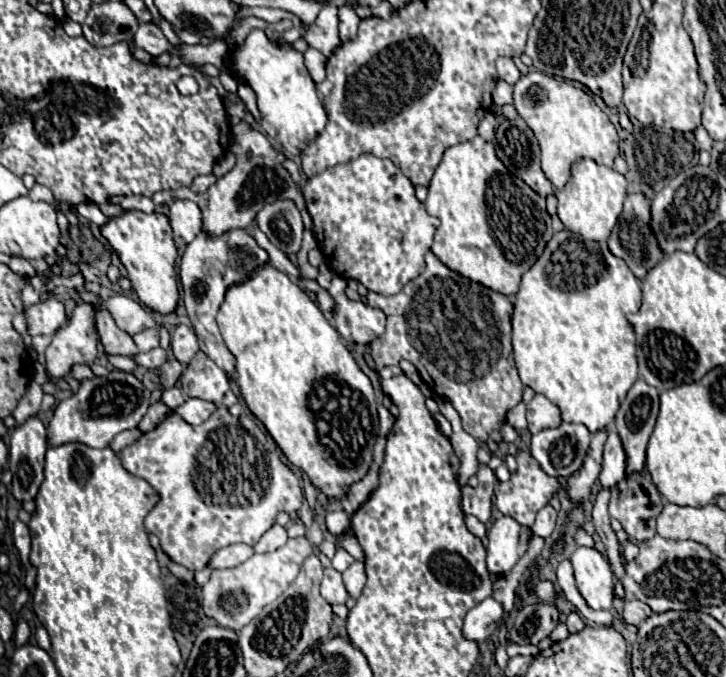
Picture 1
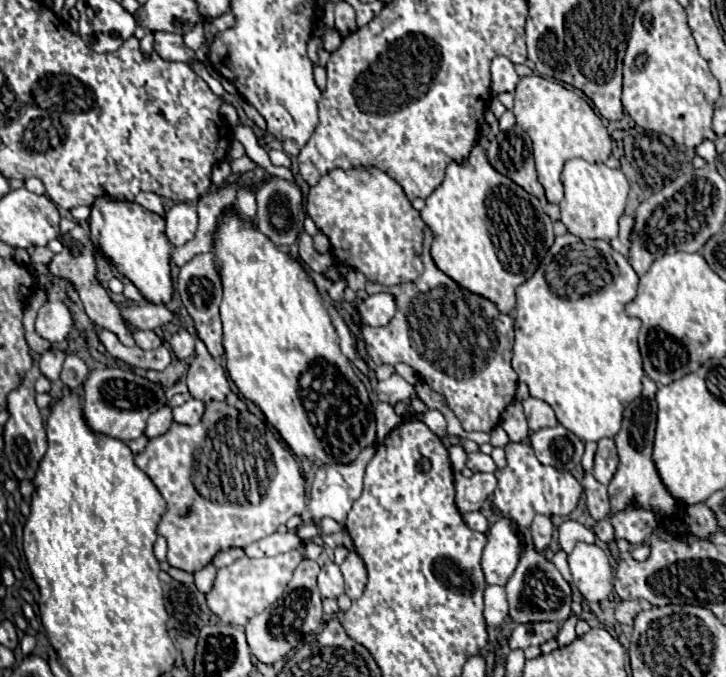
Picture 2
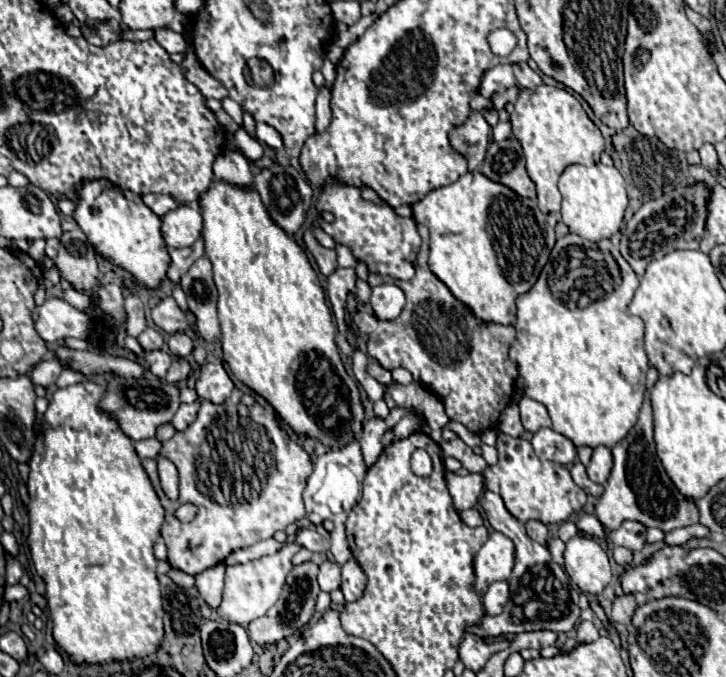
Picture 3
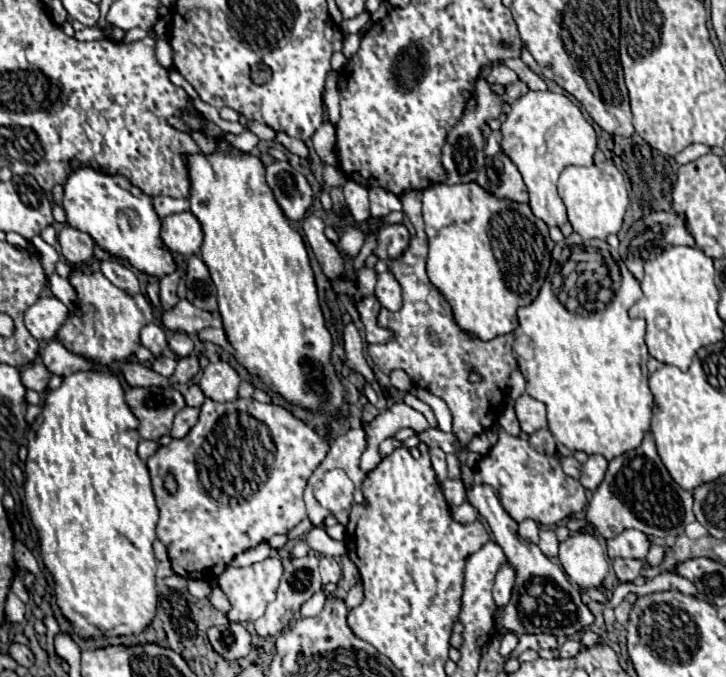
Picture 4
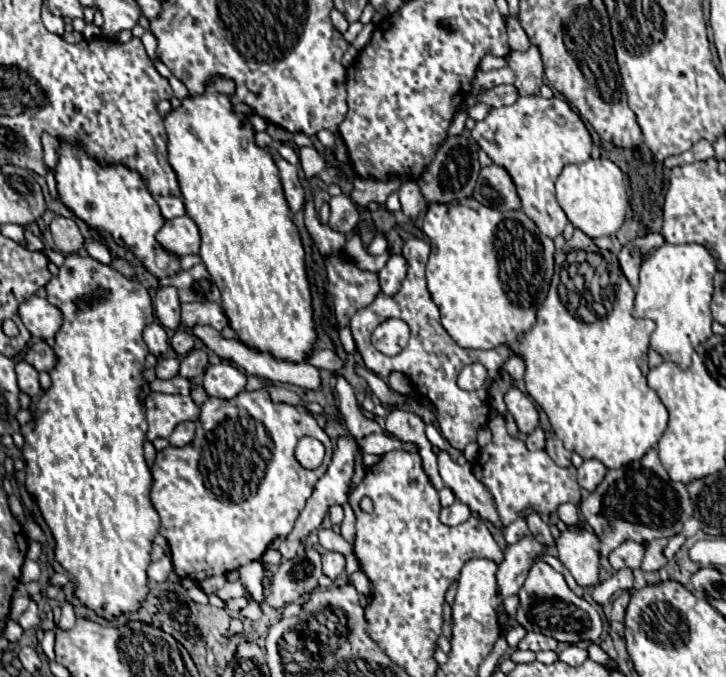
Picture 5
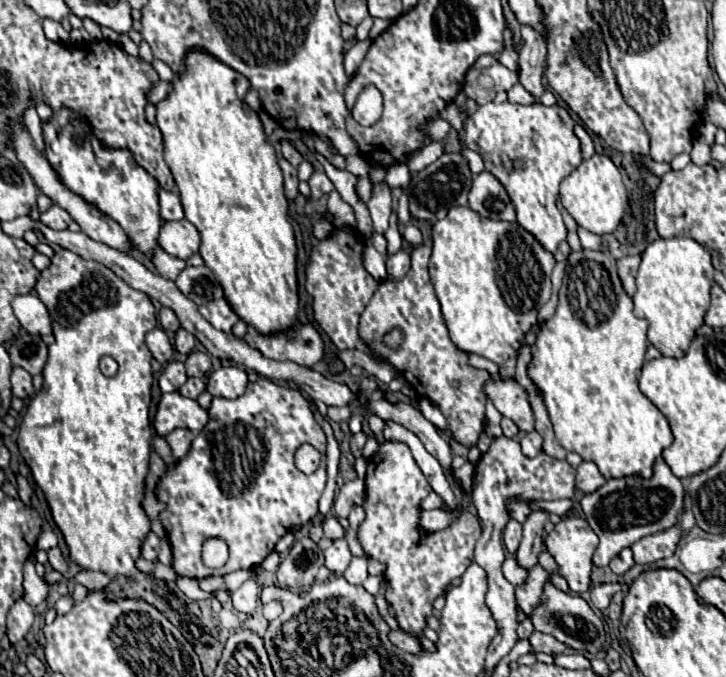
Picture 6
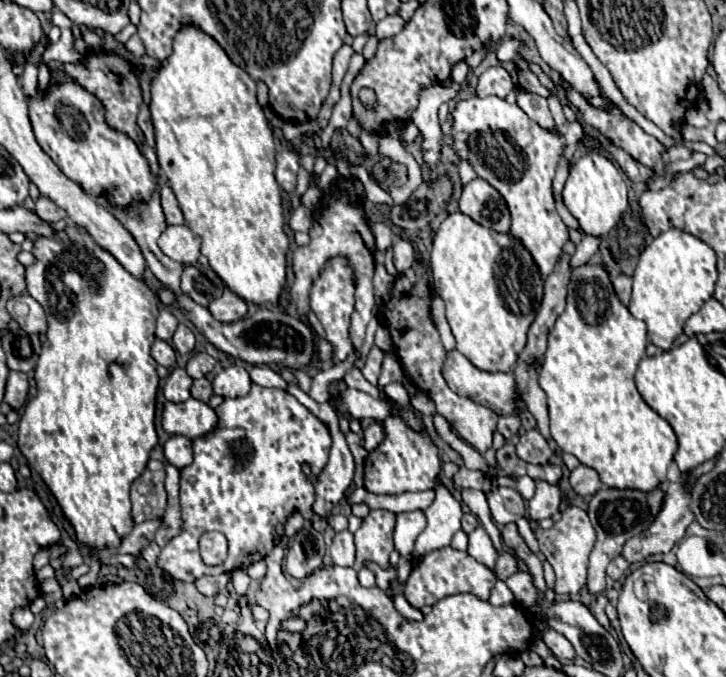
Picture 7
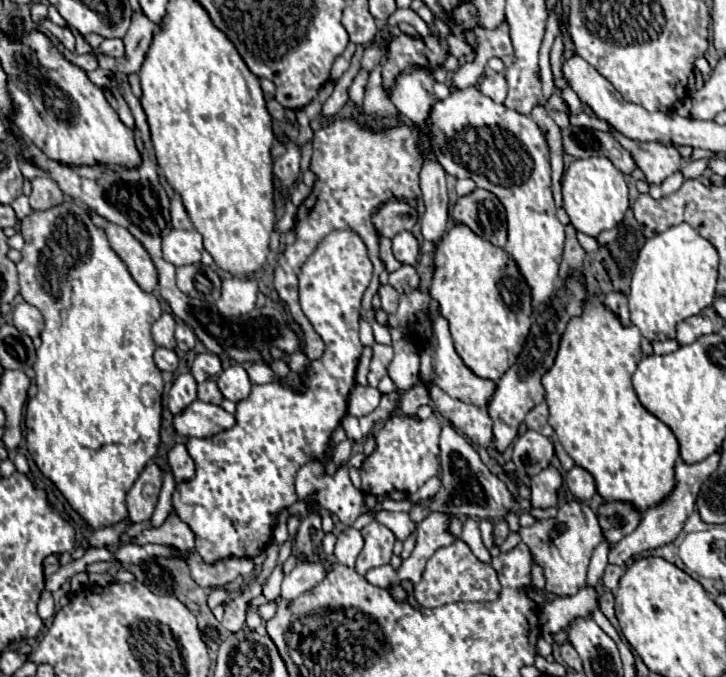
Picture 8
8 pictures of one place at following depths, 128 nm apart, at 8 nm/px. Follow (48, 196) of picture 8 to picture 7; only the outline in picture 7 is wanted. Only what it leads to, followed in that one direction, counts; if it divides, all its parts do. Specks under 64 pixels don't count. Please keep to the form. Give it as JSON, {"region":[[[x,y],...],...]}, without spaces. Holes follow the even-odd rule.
{"region":[[[42,194],[36,198],[36,214],[46,222],[56,222],[56,220],[66,218],[66,212],[60,206],[56,206],[50,198],[42,196]]]}

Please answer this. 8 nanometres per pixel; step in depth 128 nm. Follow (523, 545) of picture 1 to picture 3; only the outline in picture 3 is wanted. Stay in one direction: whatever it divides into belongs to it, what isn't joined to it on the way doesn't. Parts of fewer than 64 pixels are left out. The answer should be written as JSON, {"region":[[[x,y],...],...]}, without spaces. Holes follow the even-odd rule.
{"region":[[[494,532],[474,556],[474,588],[484,594],[496,580],[506,580],[514,566],[514,546],[504,534]]]}

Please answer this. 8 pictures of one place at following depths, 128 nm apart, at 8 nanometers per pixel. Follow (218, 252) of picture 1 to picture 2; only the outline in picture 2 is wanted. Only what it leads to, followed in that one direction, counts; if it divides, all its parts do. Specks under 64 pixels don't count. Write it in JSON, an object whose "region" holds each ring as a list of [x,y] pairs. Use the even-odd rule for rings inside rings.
{"region":[[[212,252],[198,254],[196,258],[192,258],[192,262],[184,264],[180,268],[178,294],[180,294],[182,304],[188,308],[190,316],[194,318],[198,336],[206,344],[208,352],[212,356],[222,356],[224,354],[224,348],[222,348],[222,324],[220,324],[220,314],[218,314],[218,306],[220,306],[220,300],[222,300],[222,286],[220,286],[218,270],[214,266],[214,254]]]}

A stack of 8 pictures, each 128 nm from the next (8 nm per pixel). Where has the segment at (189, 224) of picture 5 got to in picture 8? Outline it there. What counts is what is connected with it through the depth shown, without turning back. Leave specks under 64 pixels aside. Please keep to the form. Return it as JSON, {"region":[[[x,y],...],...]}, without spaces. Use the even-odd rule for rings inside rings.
{"region":[[[172,230],[162,238],[164,260],[174,266],[198,264],[202,250],[202,236],[196,230]]]}

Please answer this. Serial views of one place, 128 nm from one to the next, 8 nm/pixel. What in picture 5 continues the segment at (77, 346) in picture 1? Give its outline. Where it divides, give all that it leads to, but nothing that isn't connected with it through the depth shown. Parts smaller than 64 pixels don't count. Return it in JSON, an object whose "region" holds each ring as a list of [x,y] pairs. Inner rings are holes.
{"region":[[[20,360],[16,364],[16,376],[18,376],[18,388],[22,392],[26,392],[28,396],[38,396],[42,392],[40,384],[38,384],[38,372],[32,370],[32,366],[28,366],[24,360]]]}

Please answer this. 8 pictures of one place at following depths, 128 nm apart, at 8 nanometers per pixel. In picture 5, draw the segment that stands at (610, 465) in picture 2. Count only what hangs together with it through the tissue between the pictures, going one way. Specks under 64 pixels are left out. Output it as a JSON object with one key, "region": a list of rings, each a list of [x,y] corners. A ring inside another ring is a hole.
{"region":[[[584,460],[582,466],[578,468],[578,484],[588,492],[592,492],[604,480],[604,474],[606,474],[606,466],[602,462]]]}

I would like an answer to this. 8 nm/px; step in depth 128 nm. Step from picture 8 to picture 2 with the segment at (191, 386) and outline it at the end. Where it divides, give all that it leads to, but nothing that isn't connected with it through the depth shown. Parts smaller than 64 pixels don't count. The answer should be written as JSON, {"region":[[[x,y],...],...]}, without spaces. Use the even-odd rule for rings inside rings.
{"region":[[[98,330],[98,340],[106,346],[106,350],[118,358],[118,360],[124,360],[126,364],[130,366],[136,366],[136,368],[144,368],[144,370],[164,370],[170,360],[172,360],[172,354],[166,346],[158,346],[154,350],[142,350],[138,346],[124,346],[118,336],[110,330]]]}

